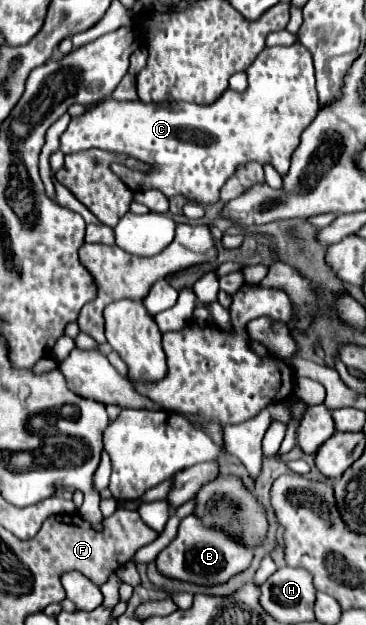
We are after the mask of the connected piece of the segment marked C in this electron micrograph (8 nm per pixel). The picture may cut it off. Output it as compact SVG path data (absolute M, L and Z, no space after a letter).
M298 41L292 43L290 47L266 47L258 59L250 65L250 69L246 71L248 73L248 89L242 91L242 93L234 93L232 89L224 91L220 99L216 99L212 105L196 105L196 103L142 103L142 101L116 101L116 99L106 99L102 103L98 103L96 107L92 107L92 111L86 111L84 115L80 117L72 117L68 129L60 135L60 151L62 153L74 153L74 151L86 151L86 149L104 149L104 151L110 151L110 153L124 153L128 157L134 157L136 161L142 161L151 166L151 171L140 175L130 175L130 169L125 166L113 163L111 164L112 171L122 179L122 183L132 189L132 191L142 191L142 189L158 189L162 191L166 197L174 197L174 195L184 195L188 201L194 201L194 203L200 203L200 205L206 205L206 203L218 203L218 191L222 189L222 185L234 175L234 171L240 167L240 165L246 165L246 163L260 163L260 165L272 165L282 177L288 173L288 167L290 167L290 157L294 153L294 149L298 147L300 143L300 133L308 127L308 123L312 123L312 119L316 117L320 105L318 105L318 95L316 95L316 79L314 79L314 65L312 65L312 55L308 53L308 49L304 49Z

